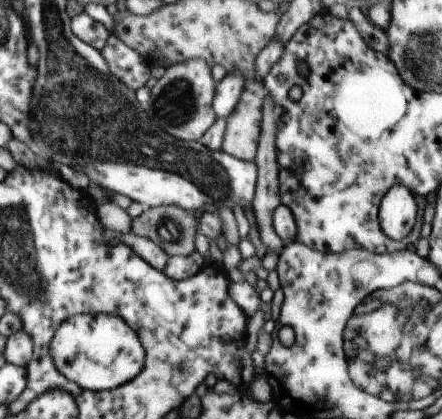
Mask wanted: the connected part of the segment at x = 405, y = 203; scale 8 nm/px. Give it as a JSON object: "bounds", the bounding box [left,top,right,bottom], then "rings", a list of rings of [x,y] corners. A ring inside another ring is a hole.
{"bounds":[378,185,416,241],"rings":[[[404,185],[390,187],[378,205],[380,231],[392,241],[404,239],[414,227],[416,211],[416,201]]]}

